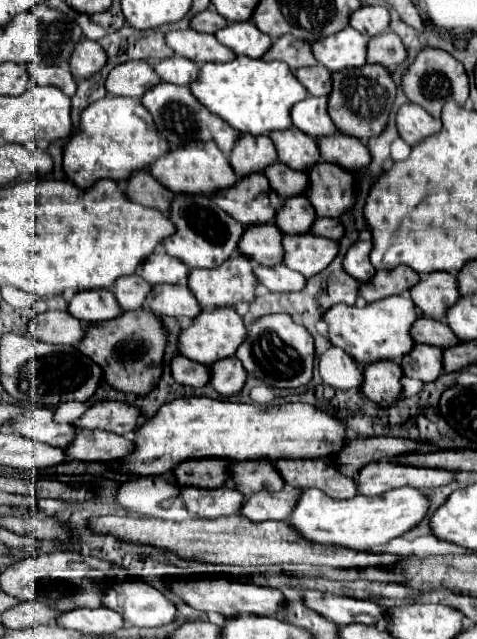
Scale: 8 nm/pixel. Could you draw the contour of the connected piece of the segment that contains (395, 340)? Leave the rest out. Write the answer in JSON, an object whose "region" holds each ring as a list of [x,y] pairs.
{"region":[[[390,297],[386,301],[376,301],[374,305],[334,305],[326,315],[324,321],[330,325],[330,343],[344,349],[350,357],[358,363],[368,365],[380,359],[390,359],[400,363],[406,353],[410,353],[414,341],[410,337],[412,325],[418,321],[420,313],[412,299],[404,297]]]}

